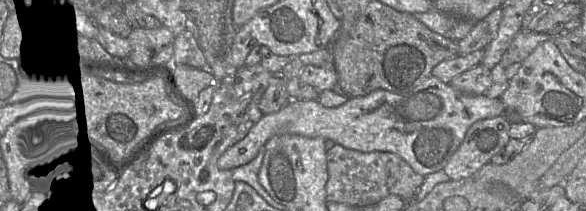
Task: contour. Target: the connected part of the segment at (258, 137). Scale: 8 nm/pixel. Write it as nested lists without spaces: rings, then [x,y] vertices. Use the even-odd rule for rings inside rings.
[[[435,76],[407,93],[378,89],[362,97],[351,97],[333,108],[322,106],[318,100],[290,100],[281,110],[263,115],[242,140],[223,152],[217,166],[230,170],[247,164],[272,137],[294,134],[321,137],[360,152],[394,153],[416,173],[426,176],[443,170],[473,123],[503,115],[505,111],[500,98],[459,92]]]

